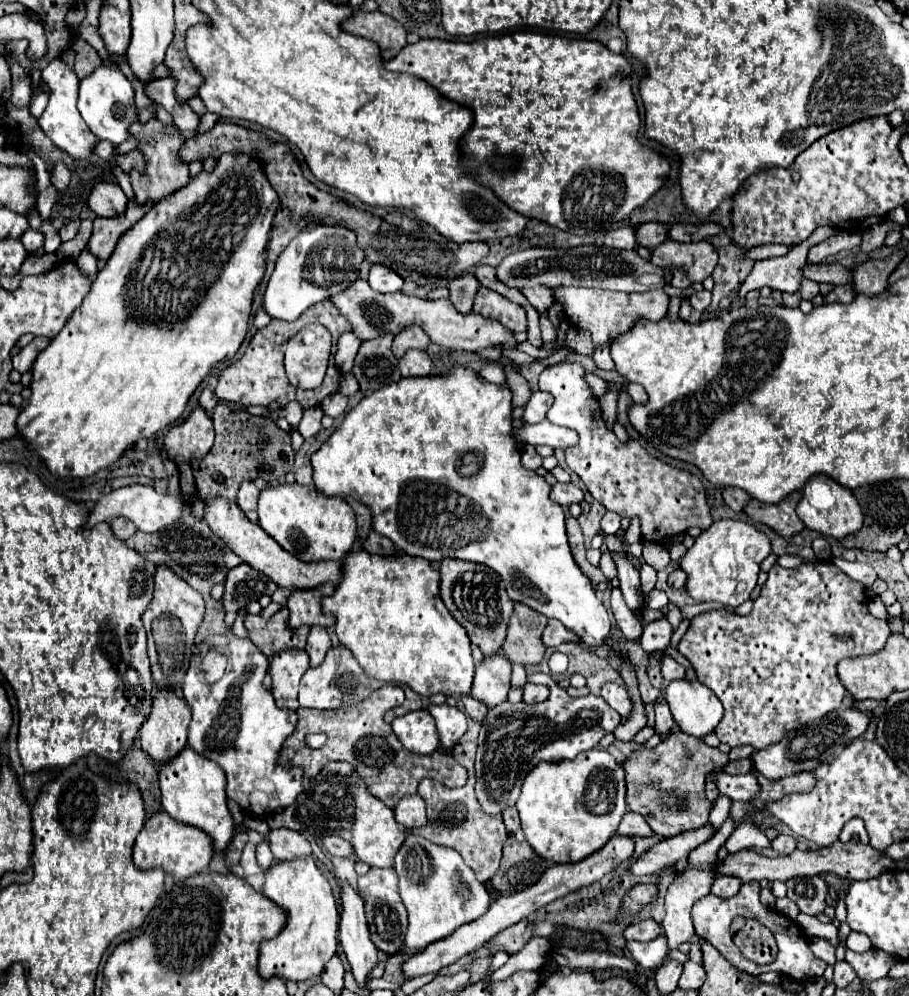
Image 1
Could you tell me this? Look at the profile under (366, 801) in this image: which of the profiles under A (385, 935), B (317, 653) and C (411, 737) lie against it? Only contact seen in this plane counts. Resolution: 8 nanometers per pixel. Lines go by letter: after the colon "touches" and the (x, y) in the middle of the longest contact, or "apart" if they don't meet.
A: touches (382, 867)
B: apart
C: apart

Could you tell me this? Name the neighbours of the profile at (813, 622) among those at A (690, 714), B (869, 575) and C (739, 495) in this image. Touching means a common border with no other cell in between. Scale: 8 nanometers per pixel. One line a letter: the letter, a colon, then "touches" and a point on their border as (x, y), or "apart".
A: touches (718, 700)
B: touches (848, 575)
C: apart

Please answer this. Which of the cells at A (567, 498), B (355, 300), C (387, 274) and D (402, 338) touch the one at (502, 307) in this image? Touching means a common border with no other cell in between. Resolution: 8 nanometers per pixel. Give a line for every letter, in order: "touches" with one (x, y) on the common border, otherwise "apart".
A: apart
B: touches (494, 319)
C: apart
D: apart

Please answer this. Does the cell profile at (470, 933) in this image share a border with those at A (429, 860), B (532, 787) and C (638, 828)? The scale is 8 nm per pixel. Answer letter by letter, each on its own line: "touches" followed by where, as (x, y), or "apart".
A: touches (457, 928)
B: touches (586, 856)
C: touches (624, 835)

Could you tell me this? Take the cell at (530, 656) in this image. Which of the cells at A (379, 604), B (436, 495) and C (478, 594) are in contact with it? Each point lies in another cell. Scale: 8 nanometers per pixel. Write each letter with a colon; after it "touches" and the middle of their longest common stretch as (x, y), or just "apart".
A: apart
B: touches (533, 609)
C: touches (507, 626)

